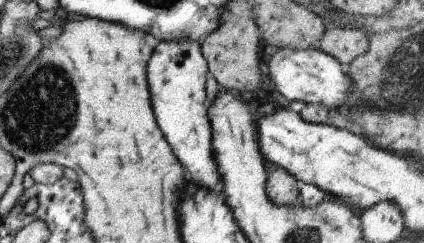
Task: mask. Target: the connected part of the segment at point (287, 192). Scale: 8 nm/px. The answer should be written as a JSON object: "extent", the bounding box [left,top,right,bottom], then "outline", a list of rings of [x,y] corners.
{"extent":[266,166,301,206],"outline":[[[276,166],[266,179],[266,194],[278,206],[292,204],[300,195],[301,182],[283,167]]]}

